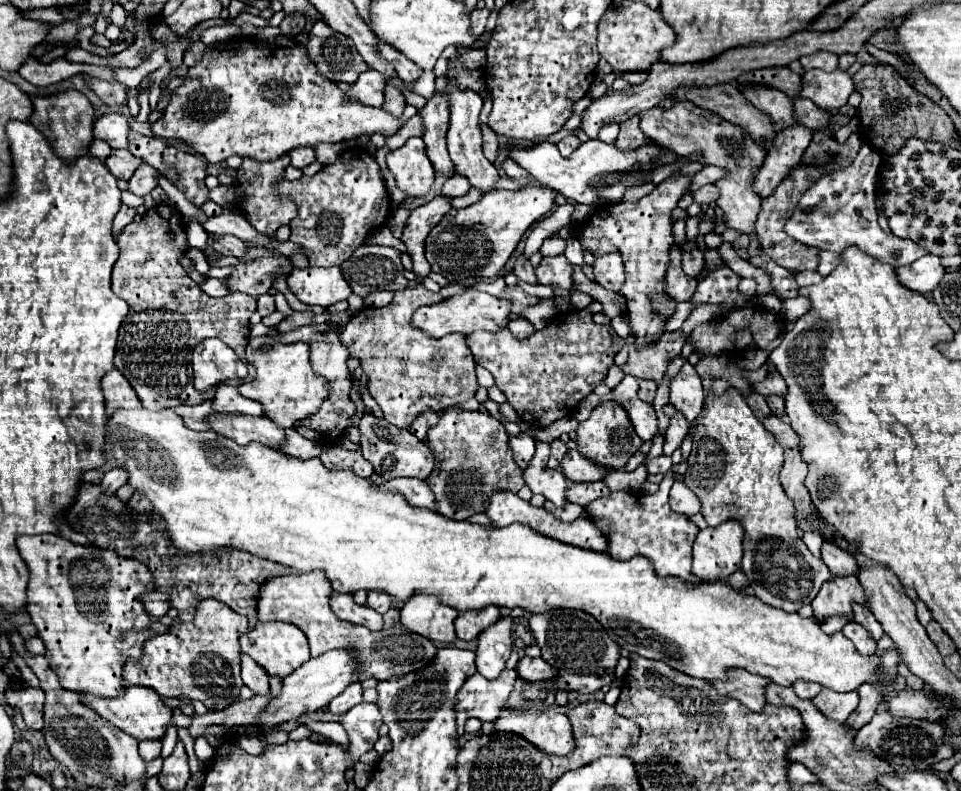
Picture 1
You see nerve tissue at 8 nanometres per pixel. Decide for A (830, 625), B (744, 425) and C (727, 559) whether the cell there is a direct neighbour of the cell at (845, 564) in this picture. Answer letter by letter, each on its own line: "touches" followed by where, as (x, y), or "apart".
A: apart
B: touches (827, 567)
C: apart

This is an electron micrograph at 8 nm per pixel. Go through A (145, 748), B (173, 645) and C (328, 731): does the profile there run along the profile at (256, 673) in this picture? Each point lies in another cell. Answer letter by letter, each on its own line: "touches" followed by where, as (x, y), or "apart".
A: apart
B: touches (240, 669)
C: apart

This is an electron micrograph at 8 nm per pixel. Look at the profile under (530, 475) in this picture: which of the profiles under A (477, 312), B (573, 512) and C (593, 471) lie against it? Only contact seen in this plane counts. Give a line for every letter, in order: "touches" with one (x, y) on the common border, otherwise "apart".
A: apart
B: touches (555, 505)
C: touches (565, 475)

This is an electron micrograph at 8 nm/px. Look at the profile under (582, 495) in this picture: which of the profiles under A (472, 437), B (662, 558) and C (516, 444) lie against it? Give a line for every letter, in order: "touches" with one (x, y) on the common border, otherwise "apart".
A: apart
B: touches (597, 499)
C: apart

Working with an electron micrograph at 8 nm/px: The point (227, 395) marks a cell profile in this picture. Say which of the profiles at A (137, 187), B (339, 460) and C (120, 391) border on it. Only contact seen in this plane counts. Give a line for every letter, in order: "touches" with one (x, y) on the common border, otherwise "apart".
A: apart
B: apart
C: apart

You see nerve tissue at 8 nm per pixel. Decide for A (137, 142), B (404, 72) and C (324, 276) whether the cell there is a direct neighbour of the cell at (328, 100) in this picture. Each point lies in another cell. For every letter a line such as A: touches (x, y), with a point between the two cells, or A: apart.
A: touches (164, 137)
B: apart
C: apart

